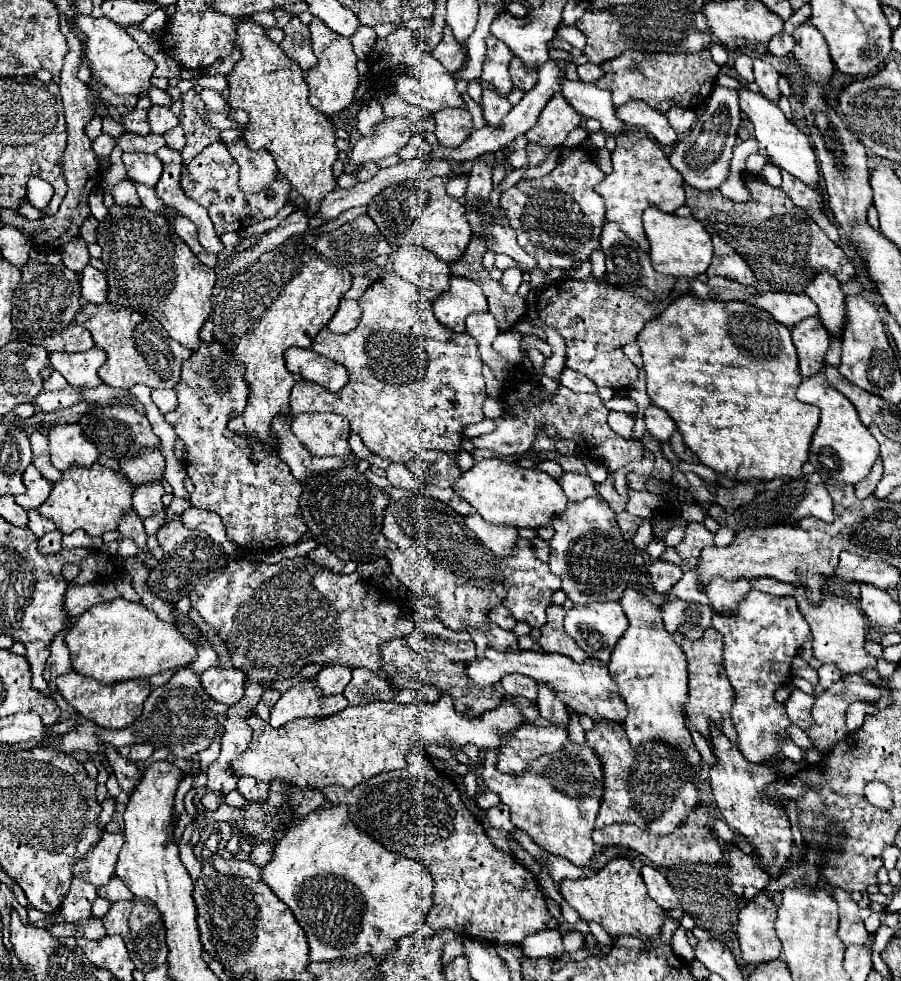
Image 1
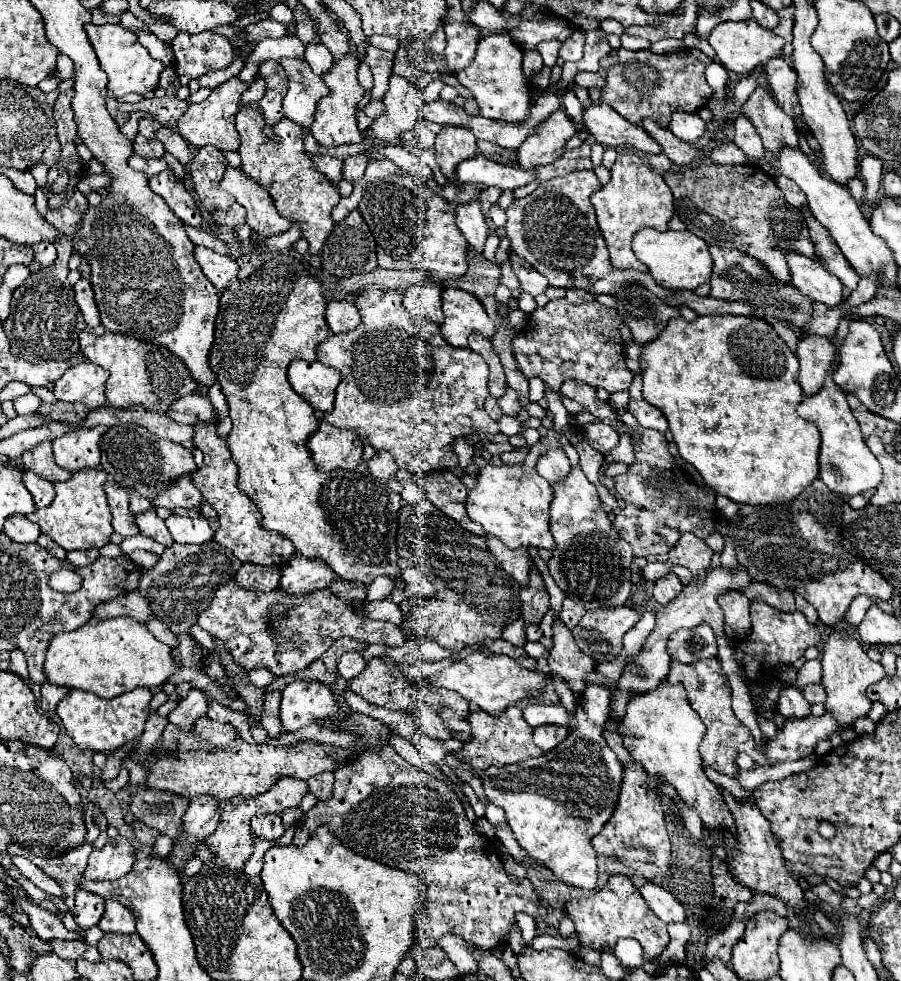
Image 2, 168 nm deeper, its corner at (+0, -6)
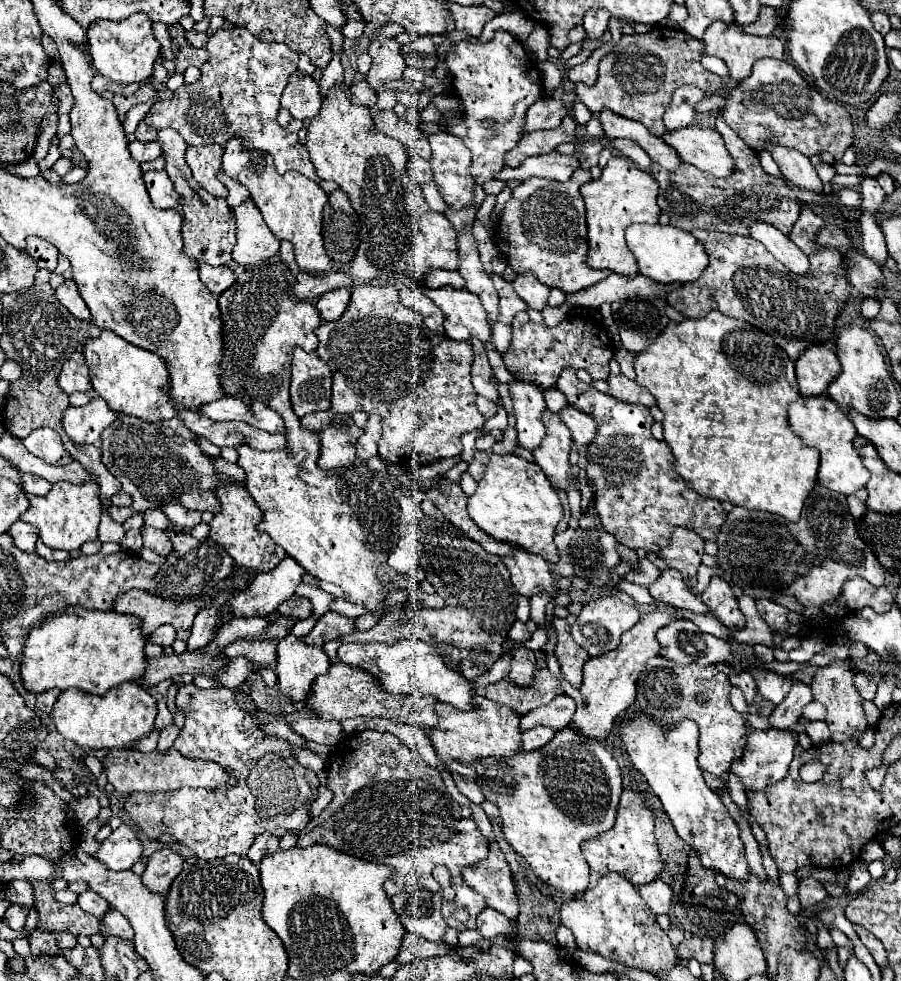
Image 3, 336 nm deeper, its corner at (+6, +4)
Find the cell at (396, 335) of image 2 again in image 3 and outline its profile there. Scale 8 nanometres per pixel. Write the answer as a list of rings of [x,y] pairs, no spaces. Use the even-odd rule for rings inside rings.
[[[354,287],[348,311],[334,323],[322,323],[316,329],[316,337],[320,341],[316,355],[328,363],[334,379],[330,411],[350,415],[362,409],[380,415],[384,433],[378,453],[384,461],[418,469],[444,457],[456,457],[462,453],[460,435],[484,427],[486,417],[476,409],[476,391],[470,383],[470,367],[474,363],[472,345],[468,341],[452,341],[426,329],[422,317],[398,301],[396,287]]]

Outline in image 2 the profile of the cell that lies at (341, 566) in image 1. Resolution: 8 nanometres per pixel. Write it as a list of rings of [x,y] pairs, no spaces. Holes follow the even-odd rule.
[[[292,557],[282,567],[278,589],[288,595],[306,595],[318,589],[326,589],[332,581],[338,581],[338,577],[322,561]]]

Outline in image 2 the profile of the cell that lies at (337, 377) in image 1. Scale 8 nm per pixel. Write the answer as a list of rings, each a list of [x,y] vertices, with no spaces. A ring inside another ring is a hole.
[[[292,361],[288,367],[290,385],[316,411],[332,411],[334,391],[340,383],[340,373],[320,361]]]

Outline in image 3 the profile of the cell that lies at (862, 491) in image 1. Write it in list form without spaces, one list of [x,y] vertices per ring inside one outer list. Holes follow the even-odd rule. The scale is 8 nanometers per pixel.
[[[862,487],[862,489],[858,489],[854,495],[850,495],[848,497],[848,507],[850,507],[850,513],[852,513],[852,517],[854,519],[858,519],[858,517],[862,517],[862,513],[866,511],[866,497],[868,497],[868,493],[866,493],[866,487]]]

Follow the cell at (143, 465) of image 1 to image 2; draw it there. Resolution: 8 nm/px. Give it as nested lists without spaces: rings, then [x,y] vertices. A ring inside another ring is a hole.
[[[178,479],[176,485],[170,485],[152,501],[154,507],[168,507],[168,509],[184,507],[192,511],[200,511],[202,503],[204,503],[204,497],[200,495],[200,491],[194,487],[190,479]]]

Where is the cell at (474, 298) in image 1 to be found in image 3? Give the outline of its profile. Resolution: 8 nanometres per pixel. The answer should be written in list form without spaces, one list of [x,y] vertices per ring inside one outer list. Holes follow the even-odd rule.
[[[450,285],[424,289],[424,293],[442,309],[446,337],[454,341],[468,341],[472,337],[478,337],[482,343],[490,341],[492,331],[486,321],[486,311],[474,293]]]

